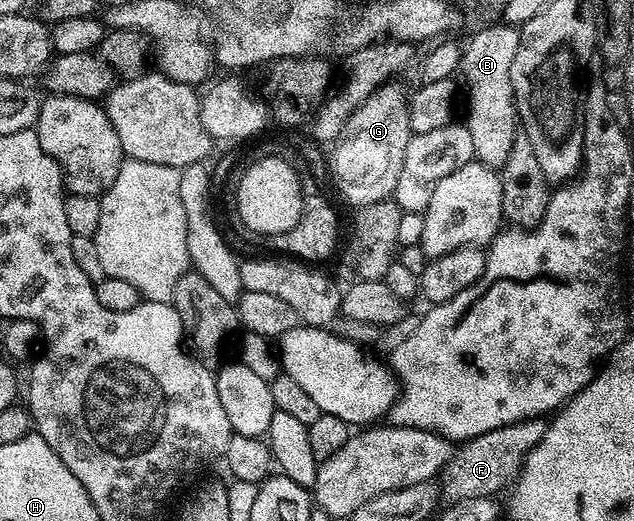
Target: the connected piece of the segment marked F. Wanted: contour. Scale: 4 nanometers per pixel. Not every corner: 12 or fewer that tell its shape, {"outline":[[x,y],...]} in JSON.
{"outline":[[521,420],[465,441],[440,473],[459,504],[509,489],[547,421]]}

